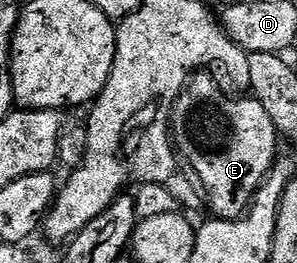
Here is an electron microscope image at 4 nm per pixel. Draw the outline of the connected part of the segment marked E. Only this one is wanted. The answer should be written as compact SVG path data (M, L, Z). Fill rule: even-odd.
M202 70L191 76L190 83L178 96L172 113L172 144L188 165L189 171L201 184L205 203L214 211L211 213L219 220L240 220L249 212L254 197L274 167L280 152L280 135L260 101L253 98L233 100L232 97L225 96L221 86L209 76L210 74L209 71Z

